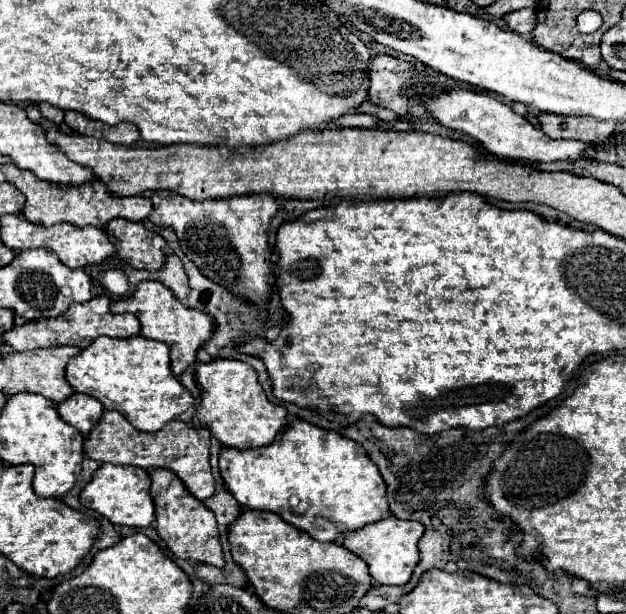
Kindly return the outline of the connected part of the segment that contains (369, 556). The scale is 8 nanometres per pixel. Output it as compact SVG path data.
M389 516L385 520L367 524L357 532L349 532L341 544L367 562L369 574L373 576L375 582L387 584L387 586L403 586L411 580L411 574L419 564L417 542L423 536L423 532L425 532L425 526L421 522L407 522L395 516Z

